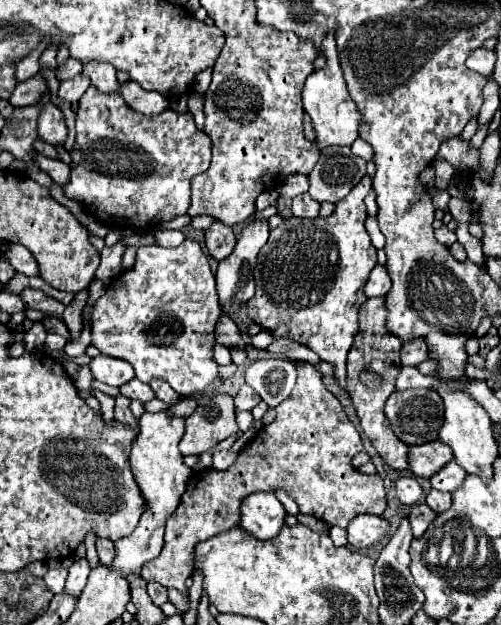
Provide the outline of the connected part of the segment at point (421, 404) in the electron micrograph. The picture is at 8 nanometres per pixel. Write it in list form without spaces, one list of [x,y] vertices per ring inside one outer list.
[[[395,390],[385,404],[385,414],[395,436],[401,438],[401,442],[409,446],[435,442],[443,426],[443,398],[437,390]]]

